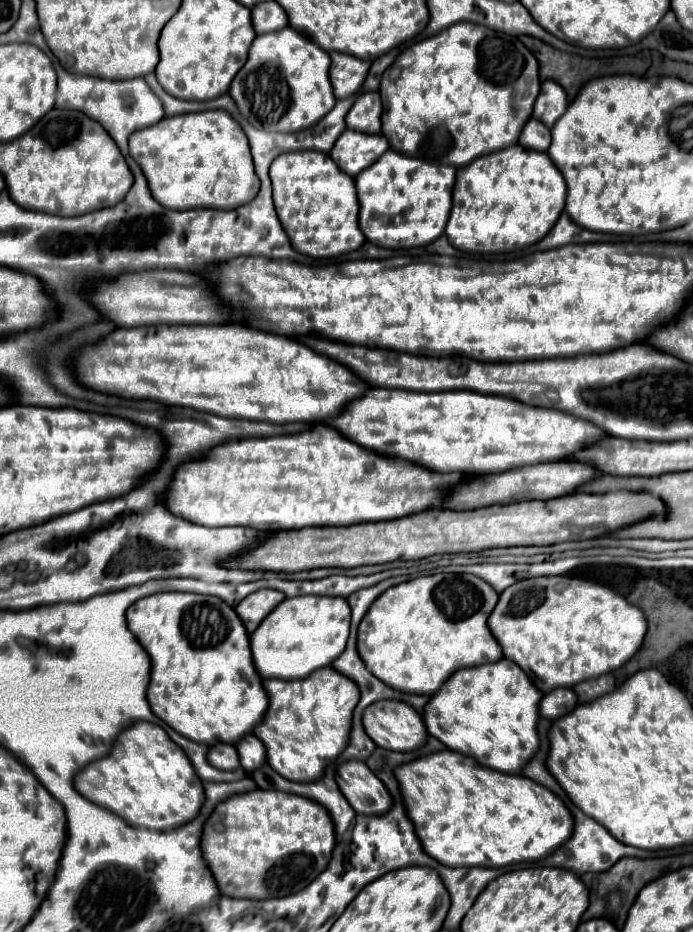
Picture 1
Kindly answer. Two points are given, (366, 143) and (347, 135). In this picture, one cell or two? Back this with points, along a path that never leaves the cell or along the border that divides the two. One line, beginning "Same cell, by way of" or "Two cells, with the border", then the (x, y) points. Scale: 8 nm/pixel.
Same cell, by way of (362, 140)

